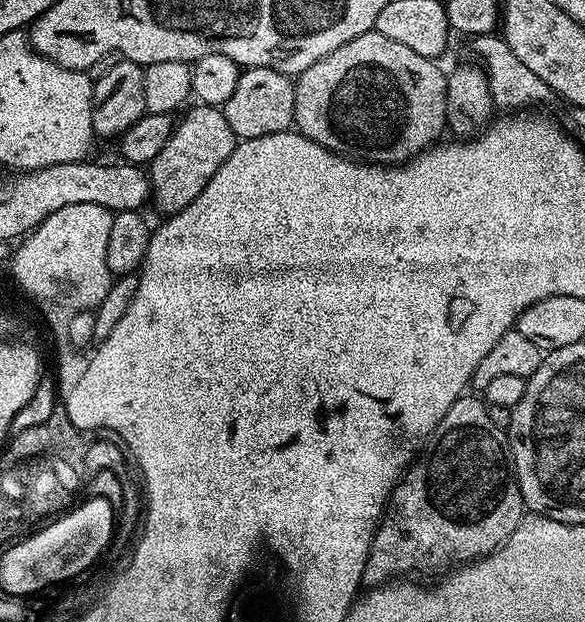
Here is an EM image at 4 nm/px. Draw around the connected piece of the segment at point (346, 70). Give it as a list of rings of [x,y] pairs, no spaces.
[[[374,29],[362,33],[358,37],[354,37],[354,41],[346,41],[338,49],[334,49],[334,53],[330,53],[326,57],[322,57],[322,61],[314,61],[314,65],[310,65],[310,69],[303,71],[295,80],[296,96],[294,97],[294,127],[299,131],[301,135],[304,135],[310,141],[314,141],[318,145],[322,145],[328,151],[335,151],[347,158],[355,159],[361,163],[367,163],[369,165],[403,165],[408,162],[409,159],[413,159],[415,155],[419,155],[421,151],[427,151],[429,147],[433,146],[437,142],[436,139],[440,134],[445,134],[446,124],[448,122],[448,114],[446,113],[446,85],[448,84],[448,76],[445,68],[440,68],[441,64],[434,59],[427,59],[422,57],[422,53],[414,53],[414,49],[406,49],[406,45],[398,45],[398,41],[390,41],[390,37],[382,37],[382,33],[378,33]]]

